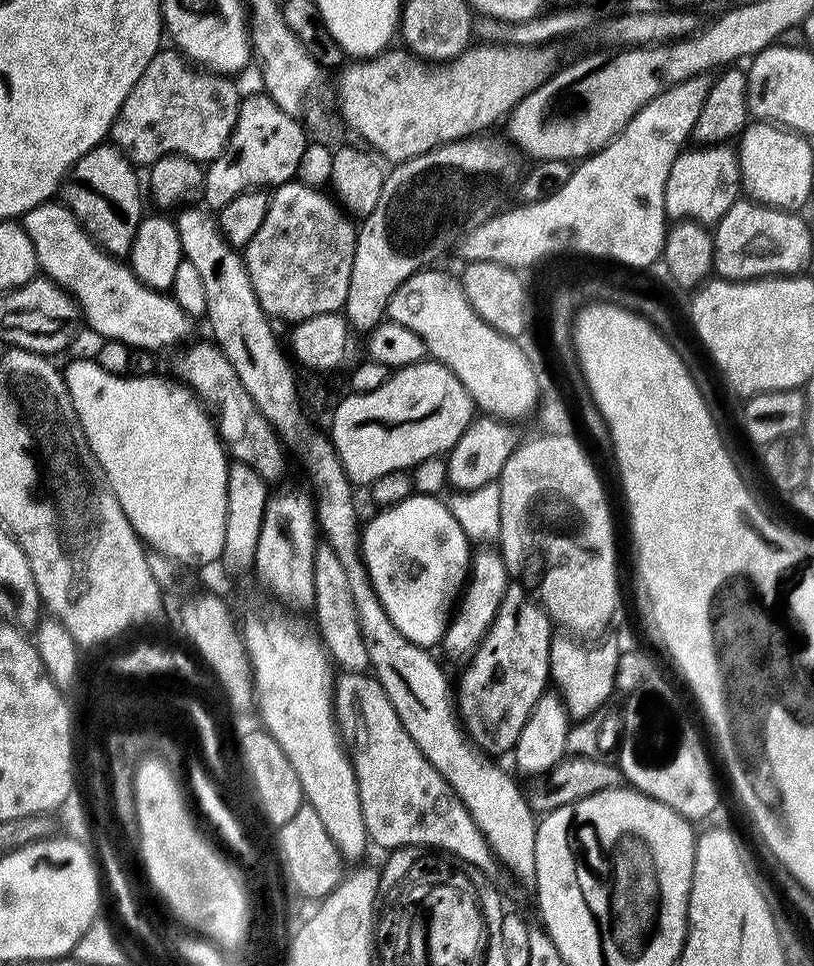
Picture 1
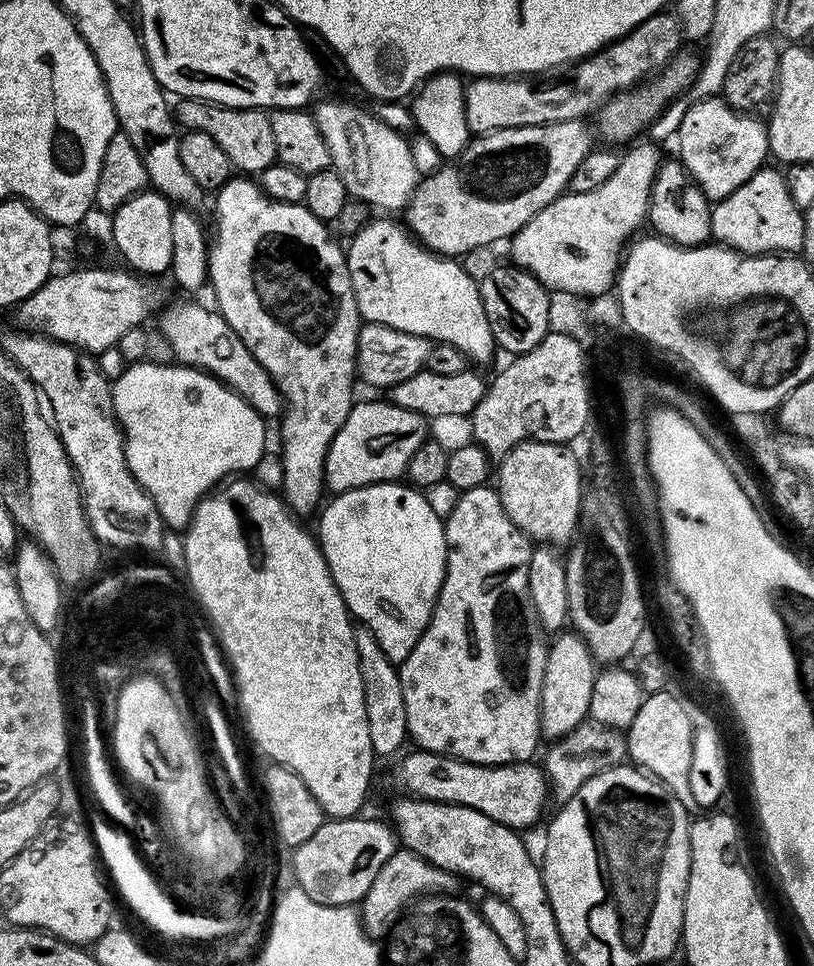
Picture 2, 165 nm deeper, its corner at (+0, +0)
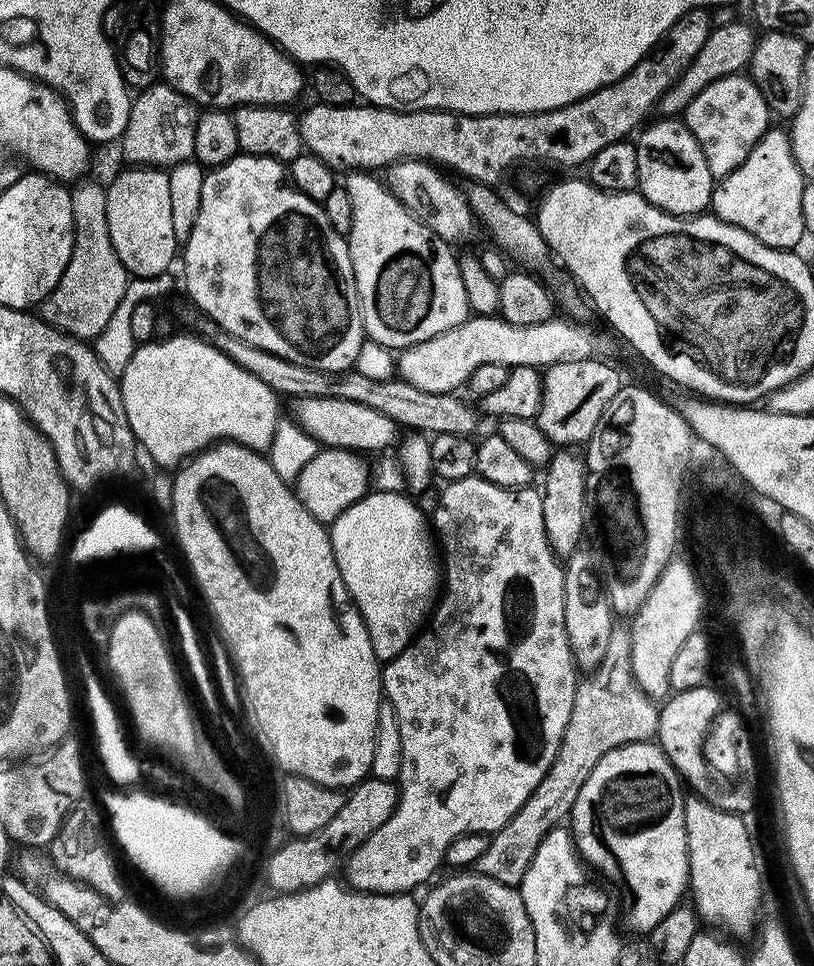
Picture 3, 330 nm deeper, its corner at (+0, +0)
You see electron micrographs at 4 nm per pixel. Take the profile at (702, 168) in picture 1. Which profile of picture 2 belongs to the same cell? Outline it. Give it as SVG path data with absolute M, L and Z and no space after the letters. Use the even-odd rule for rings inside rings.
M720 96L694 102L683 110L680 129L676 132L676 144L680 147L678 159L709 202L726 199L742 186L742 182L765 167L767 160L764 159L769 159L770 153L768 130L763 119L755 120L755 115L731 108Z

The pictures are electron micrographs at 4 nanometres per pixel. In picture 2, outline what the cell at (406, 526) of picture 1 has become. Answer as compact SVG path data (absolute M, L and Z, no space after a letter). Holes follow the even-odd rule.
M404 482L367 484L365 488L352 488L333 495L333 500L329 504L327 501L319 513L318 543L344 604L349 613L374 634L386 658L393 662L406 659L420 635L428 629L448 565L444 520L424 496L427 495L423 491Z

